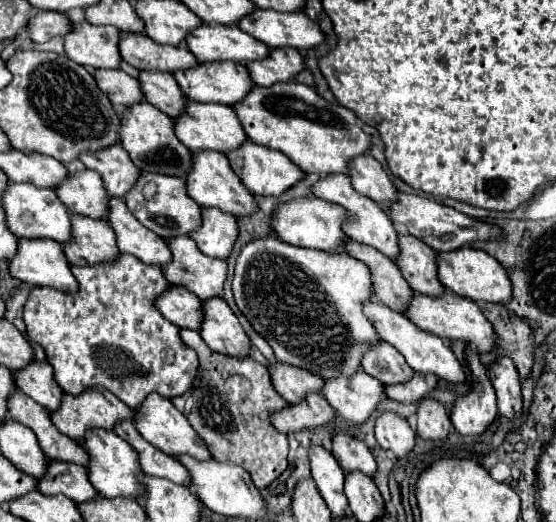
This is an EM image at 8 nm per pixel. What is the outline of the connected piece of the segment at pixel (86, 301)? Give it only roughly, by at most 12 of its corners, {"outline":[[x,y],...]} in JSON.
{"outline":[[126,253],[34,287],[28,337],[62,391],[132,409],[186,393],[198,357]]}

